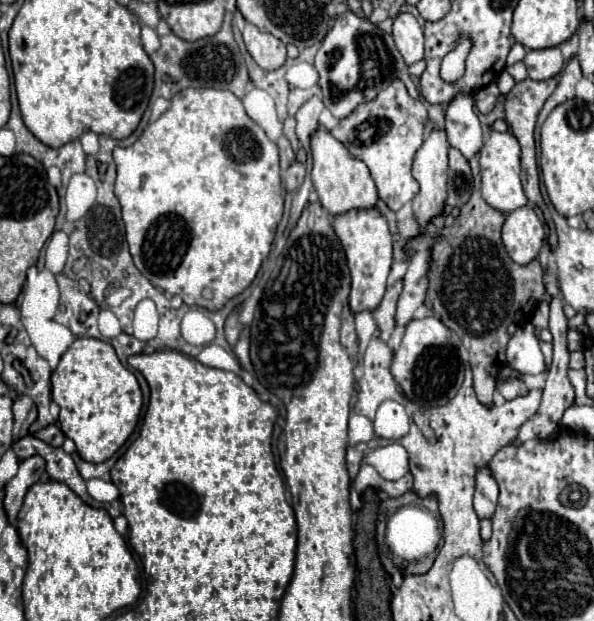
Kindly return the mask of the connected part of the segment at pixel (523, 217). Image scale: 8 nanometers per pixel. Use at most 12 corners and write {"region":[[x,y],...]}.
{"region":[[532,206],[506,214],[502,242],[516,264],[538,256],[544,226]]}

